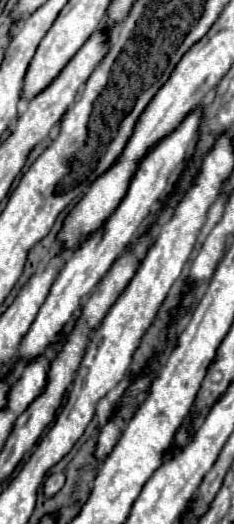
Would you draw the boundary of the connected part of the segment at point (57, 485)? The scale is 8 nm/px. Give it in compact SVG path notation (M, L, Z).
M50 474L44 480L44 498L52 498L64 486L64 474Z

